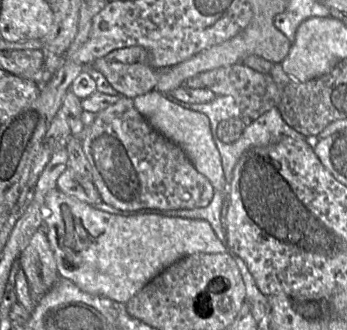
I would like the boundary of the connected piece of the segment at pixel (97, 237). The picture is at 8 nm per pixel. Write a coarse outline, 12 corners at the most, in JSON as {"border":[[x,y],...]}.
{"border":[[53,189],[60,278],[126,303],[178,260],[227,252],[209,222],[118,215]]}

